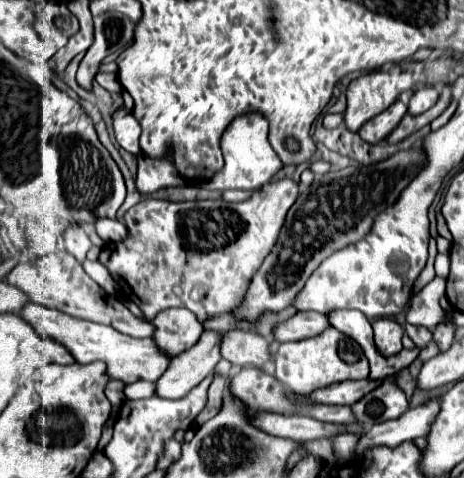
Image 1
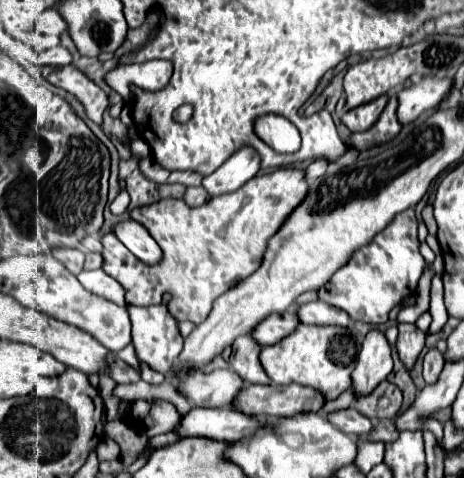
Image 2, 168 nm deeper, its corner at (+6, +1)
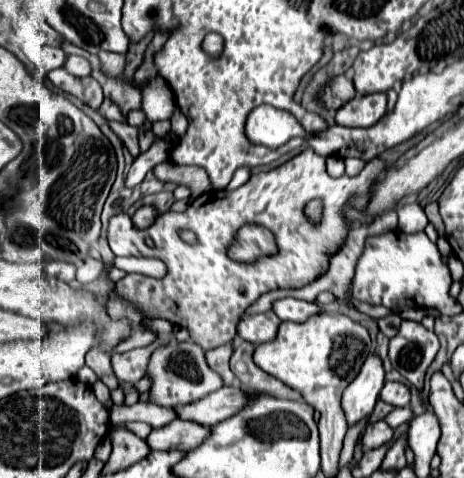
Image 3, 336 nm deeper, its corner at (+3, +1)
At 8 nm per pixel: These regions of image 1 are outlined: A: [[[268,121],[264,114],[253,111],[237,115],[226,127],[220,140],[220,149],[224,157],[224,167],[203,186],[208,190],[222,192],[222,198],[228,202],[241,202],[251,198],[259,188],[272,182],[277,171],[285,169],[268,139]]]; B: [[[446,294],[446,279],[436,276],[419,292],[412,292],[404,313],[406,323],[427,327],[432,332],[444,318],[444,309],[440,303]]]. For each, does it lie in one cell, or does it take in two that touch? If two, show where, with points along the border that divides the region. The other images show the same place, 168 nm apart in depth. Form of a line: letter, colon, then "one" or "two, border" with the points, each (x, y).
A: two, border (258, 188), (227, 189), (222, 192)
B: one

